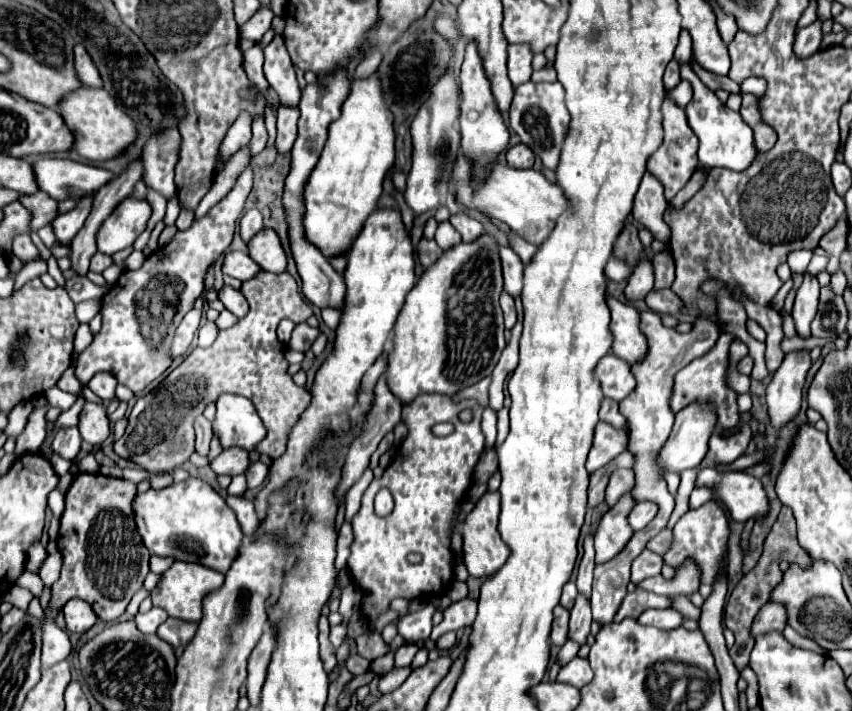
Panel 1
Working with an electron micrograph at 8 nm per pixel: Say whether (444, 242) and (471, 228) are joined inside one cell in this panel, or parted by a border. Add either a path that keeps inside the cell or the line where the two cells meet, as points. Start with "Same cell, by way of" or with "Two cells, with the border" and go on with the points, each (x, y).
Two cells, with the border (448, 221), (451, 222), (453, 228), (455, 228), (455, 230), (459, 232), (462, 241)

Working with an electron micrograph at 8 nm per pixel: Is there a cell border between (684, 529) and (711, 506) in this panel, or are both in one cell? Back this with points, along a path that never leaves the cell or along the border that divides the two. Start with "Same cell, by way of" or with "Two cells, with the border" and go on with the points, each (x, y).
Same cell, by way of (696, 518)

